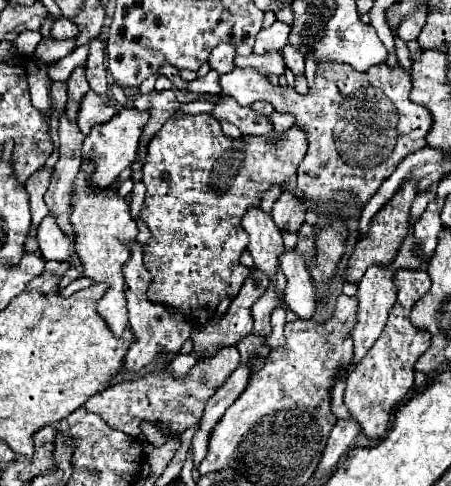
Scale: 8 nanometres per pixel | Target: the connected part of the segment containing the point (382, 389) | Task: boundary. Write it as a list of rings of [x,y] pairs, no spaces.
[[[398,270],[398,276],[394,276],[394,282],[398,286],[398,300],[388,314],[388,322],[380,338],[374,342],[374,346],[368,350],[362,362],[358,362],[354,368],[348,370],[346,392],[344,392],[344,404],[350,410],[350,414],[358,420],[368,440],[376,440],[386,434],[388,422],[390,422],[390,410],[412,388],[414,364],[430,346],[430,334],[422,328],[412,326],[410,322],[410,310],[414,302],[422,294],[426,294],[426,290],[430,290],[428,274],[424,270],[418,270],[418,272]]]

